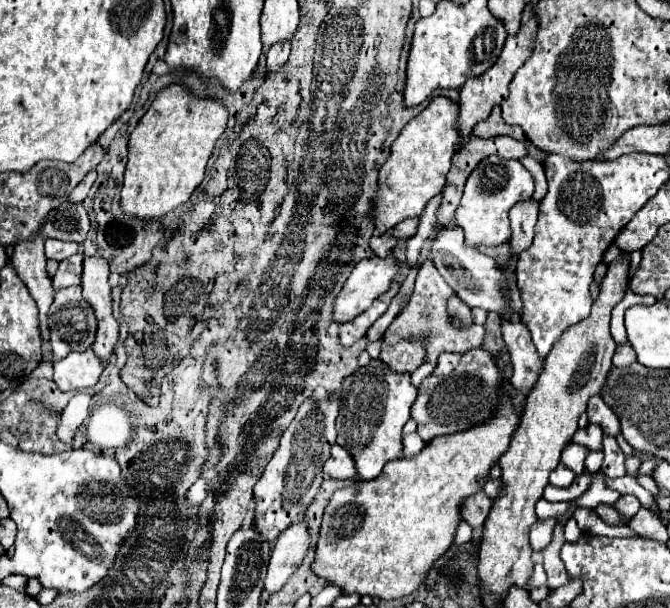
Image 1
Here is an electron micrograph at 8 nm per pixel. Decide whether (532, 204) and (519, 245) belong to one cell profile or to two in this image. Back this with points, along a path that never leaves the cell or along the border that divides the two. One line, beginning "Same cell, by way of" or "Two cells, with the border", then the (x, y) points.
Same cell, by way of (527, 239)

